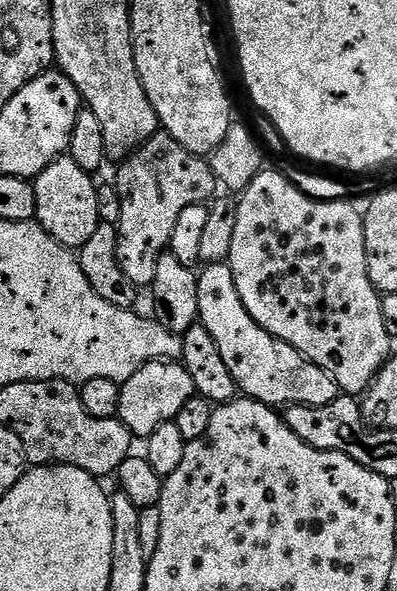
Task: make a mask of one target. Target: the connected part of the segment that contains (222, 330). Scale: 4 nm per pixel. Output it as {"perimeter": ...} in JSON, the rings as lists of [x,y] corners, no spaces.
{"perimeter":[[[210,263],[198,273],[198,315],[200,323],[216,339],[220,359],[224,359],[232,379],[236,379],[239,394],[271,407],[288,405],[327,405],[340,390],[332,375],[312,363],[288,343],[273,337],[244,307],[234,286],[229,264]]]}

